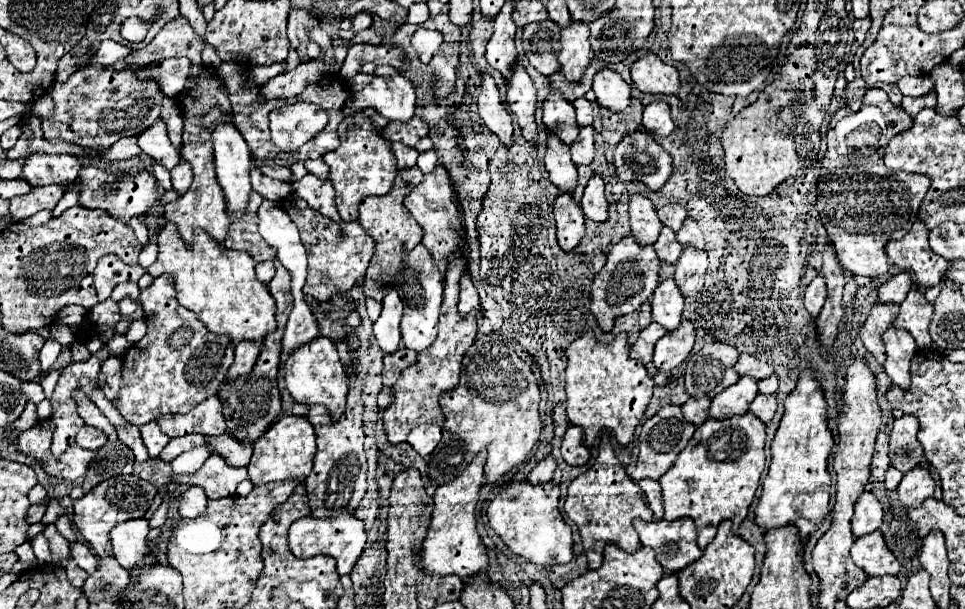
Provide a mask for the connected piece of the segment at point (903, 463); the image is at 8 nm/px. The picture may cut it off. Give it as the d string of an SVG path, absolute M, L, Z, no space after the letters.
M913 416L895 420L889 438L889 458L893 468L909 472L923 462L925 452L917 440L917 432L919 432L919 422Z

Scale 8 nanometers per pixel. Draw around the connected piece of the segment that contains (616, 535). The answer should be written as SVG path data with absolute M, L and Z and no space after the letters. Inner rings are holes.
M603 442L599 446L599 456L595 464L569 484L563 508L579 528L591 570L597 570L601 566L603 546L607 542L621 546L625 552L635 552L639 548L639 536L631 526L633 518L653 520L653 512L647 504L645 494L641 492L637 482L627 476L625 466L617 460L609 442Z

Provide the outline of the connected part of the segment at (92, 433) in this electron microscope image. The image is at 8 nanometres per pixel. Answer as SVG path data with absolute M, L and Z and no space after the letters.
M83 426L81 430L79 430L79 434L77 434L77 444L81 446L81 448L87 448L87 450L97 450L97 448L101 448L103 444L107 442L107 436L99 430L99 428L95 428L95 426Z

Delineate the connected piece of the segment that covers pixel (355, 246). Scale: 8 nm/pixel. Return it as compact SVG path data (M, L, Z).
M289 194L285 200L281 200L281 204L285 212L289 212L289 216L295 220L301 242L307 248L309 276L303 290L307 296L313 296L317 300L329 300L333 294L345 294L355 284L363 282L363 276L373 258L375 244L359 222L335 222L313 210L303 198L295 194Z

